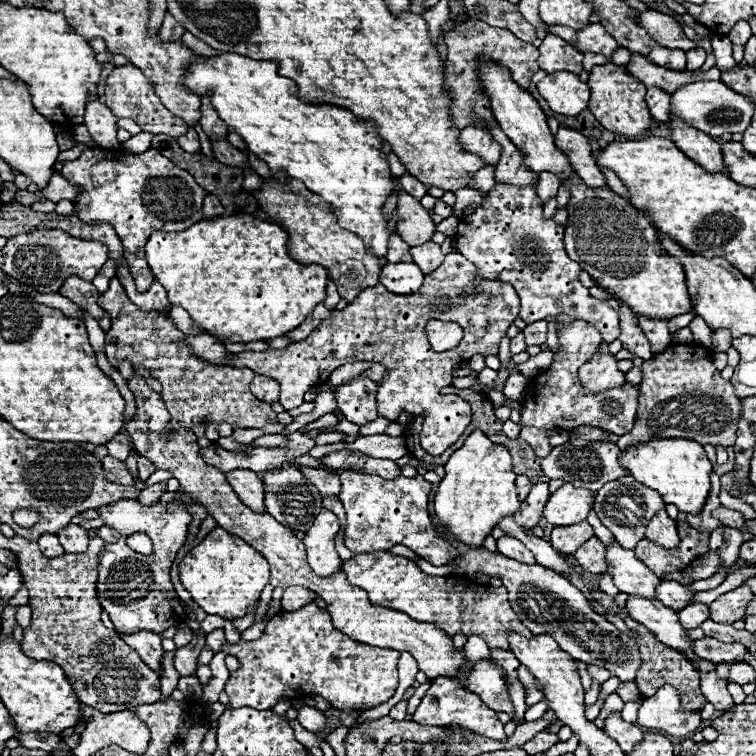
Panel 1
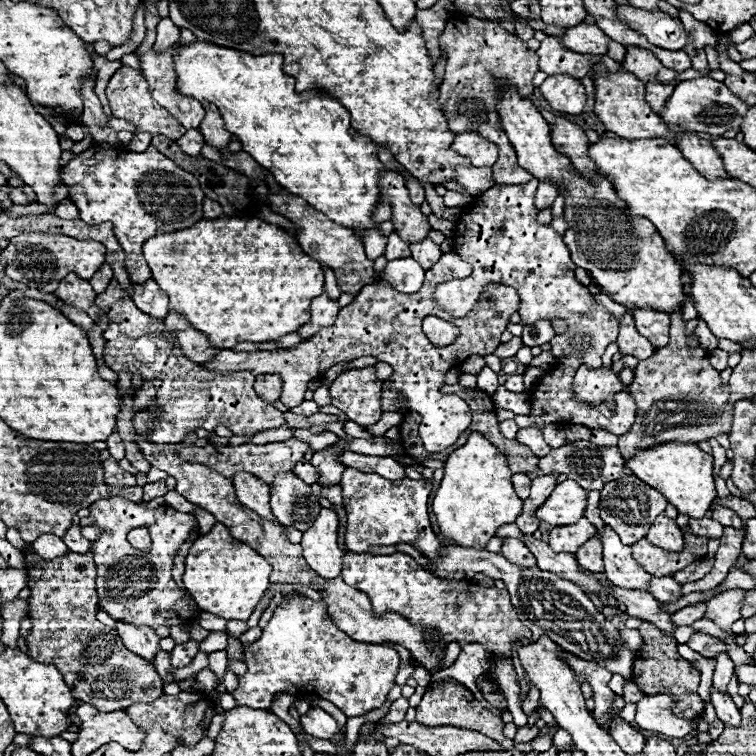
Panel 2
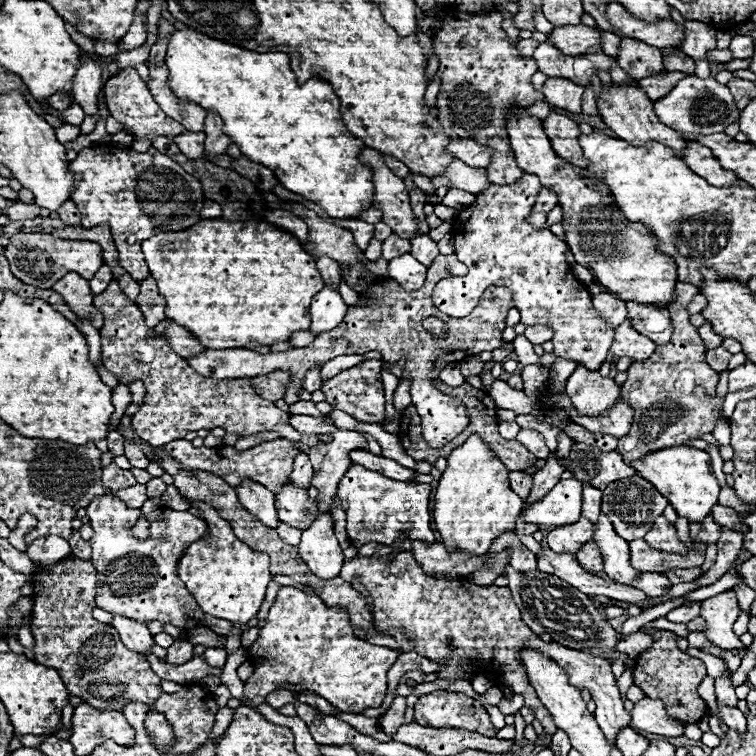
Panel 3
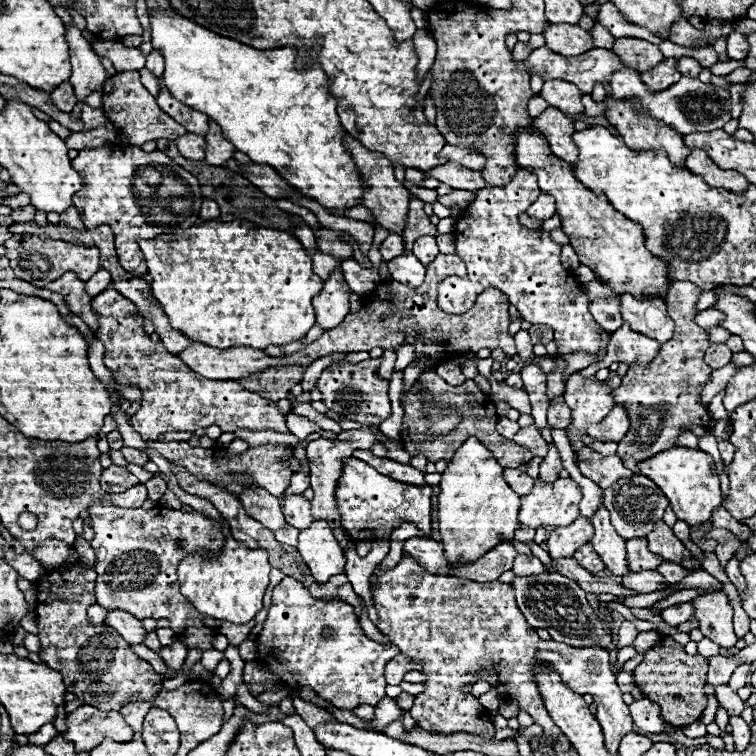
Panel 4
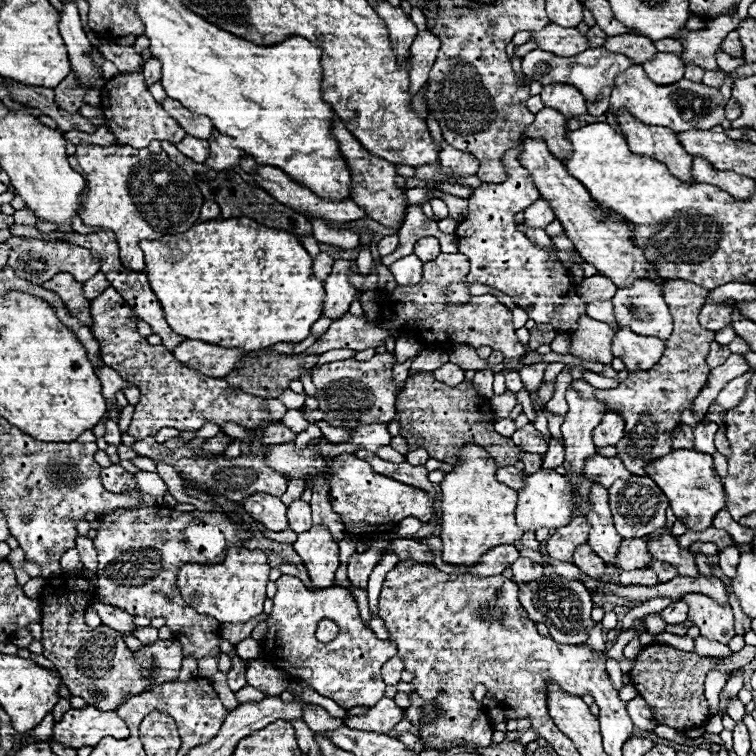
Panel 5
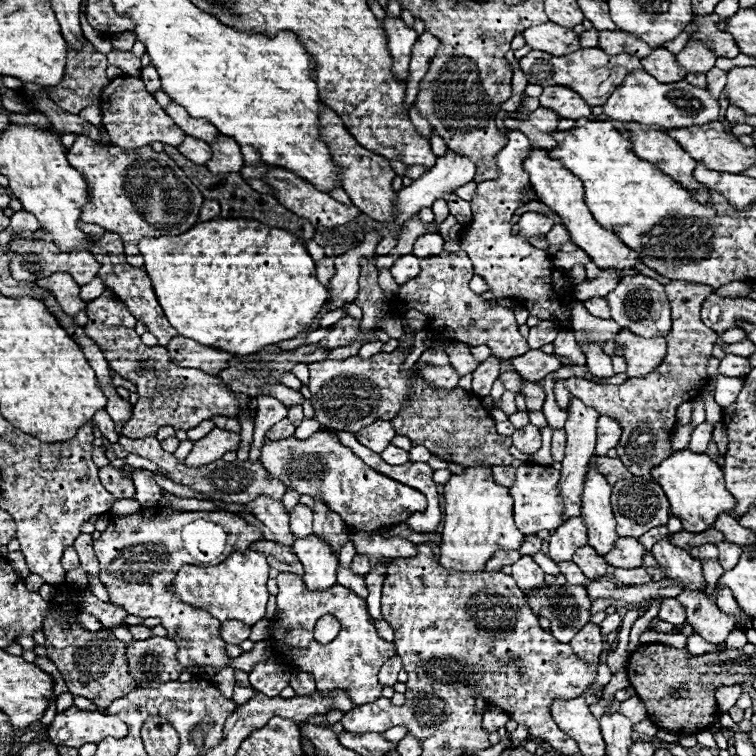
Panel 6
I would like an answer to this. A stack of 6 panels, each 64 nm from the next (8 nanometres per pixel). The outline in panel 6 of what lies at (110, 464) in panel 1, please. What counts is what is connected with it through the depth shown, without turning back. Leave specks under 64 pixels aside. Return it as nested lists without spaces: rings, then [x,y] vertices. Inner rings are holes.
[[[104,466],[100,468],[100,480],[104,482],[104,488],[114,498],[134,498],[134,484],[130,478],[126,478],[118,468]]]

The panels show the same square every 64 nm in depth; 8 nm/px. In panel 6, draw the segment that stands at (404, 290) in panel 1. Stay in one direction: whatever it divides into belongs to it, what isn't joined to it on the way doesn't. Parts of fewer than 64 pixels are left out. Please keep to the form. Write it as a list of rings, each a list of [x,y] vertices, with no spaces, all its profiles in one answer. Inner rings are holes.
[[[414,254],[398,256],[398,260],[392,264],[390,272],[398,284],[406,284],[408,280],[412,280],[412,276],[416,276],[420,272],[420,260]]]

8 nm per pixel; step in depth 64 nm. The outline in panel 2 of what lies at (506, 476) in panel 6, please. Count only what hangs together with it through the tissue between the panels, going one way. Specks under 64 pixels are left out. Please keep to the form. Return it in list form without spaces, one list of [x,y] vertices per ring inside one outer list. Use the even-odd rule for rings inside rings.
[[[522,472],[512,474],[512,484],[514,484],[516,494],[524,500],[528,496],[528,492],[530,492],[530,478],[528,478],[528,474],[522,474]]]

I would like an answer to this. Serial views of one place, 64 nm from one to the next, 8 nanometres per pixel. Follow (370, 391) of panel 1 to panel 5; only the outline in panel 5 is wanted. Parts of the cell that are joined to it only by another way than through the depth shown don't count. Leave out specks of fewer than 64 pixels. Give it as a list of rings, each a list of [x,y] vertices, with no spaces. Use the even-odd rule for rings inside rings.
[[[376,354],[372,360],[366,362],[350,358],[314,366],[310,374],[316,386],[314,398],[318,400],[318,410],[324,412],[322,420],[346,430],[354,430],[360,424],[390,422],[396,416],[396,394],[400,392],[392,380],[394,366],[396,366],[394,354]]]

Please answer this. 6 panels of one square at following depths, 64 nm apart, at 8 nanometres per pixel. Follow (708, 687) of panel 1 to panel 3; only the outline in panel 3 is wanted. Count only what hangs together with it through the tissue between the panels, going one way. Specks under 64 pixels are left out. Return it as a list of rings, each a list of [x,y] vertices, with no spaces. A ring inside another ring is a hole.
[[[718,704],[718,708],[720,708],[720,714],[722,714],[724,724],[726,724],[728,728],[736,730],[738,734],[744,734],[744,732],[746,732],[746,718],[744,718],[744,714],[742,714],[738,708],[722,706],[722,704]]]

